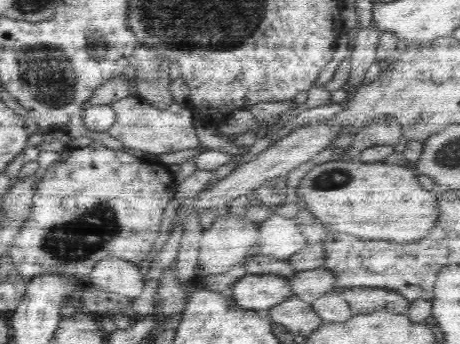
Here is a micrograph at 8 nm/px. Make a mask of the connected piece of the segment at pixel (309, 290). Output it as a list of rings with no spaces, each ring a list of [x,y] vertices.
[[[327,268],[301,270],[287,278],[291,292],[299,300],[313,303],[316,298],[335,288],[335,272]]]

